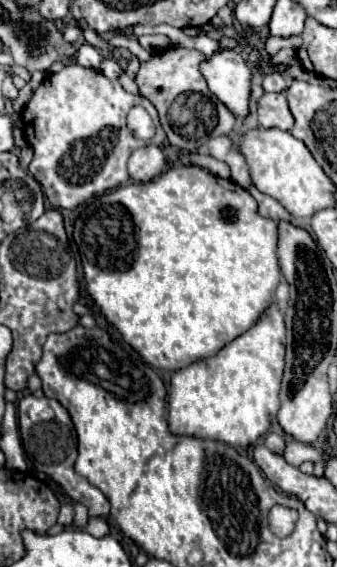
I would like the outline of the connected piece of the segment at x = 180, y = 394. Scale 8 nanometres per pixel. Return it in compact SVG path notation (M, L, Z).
M276 301L268 305L268 309L256 319L256 323L244 331L240 337L224 345L216 355L198 359L184 369L172 373L170 395L168 395L168 425L176 435L194 435L194 437L210 437L216 441L224 441L228 445L248 447L262 439L268 431L272 419L278 413L280 401L280 381L284 371L284 315L278 309Z

